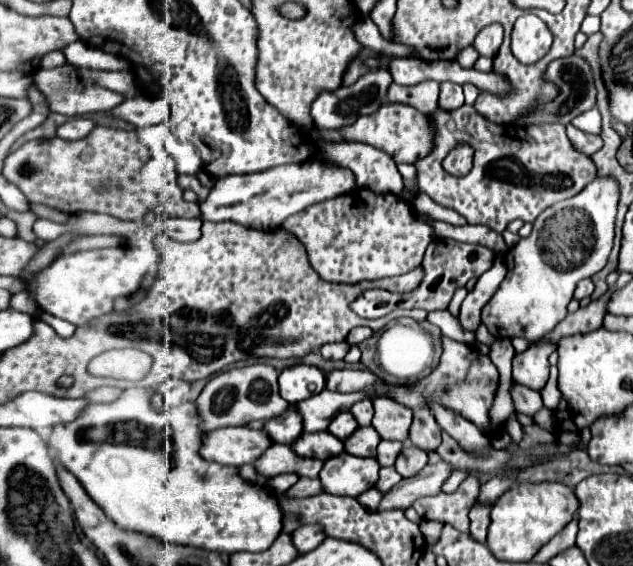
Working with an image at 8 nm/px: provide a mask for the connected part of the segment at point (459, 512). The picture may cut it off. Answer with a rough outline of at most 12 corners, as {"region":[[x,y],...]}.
{"region":[[470,475],[454,493],[420,497],[414,509],[468,533],[480,481]]}

